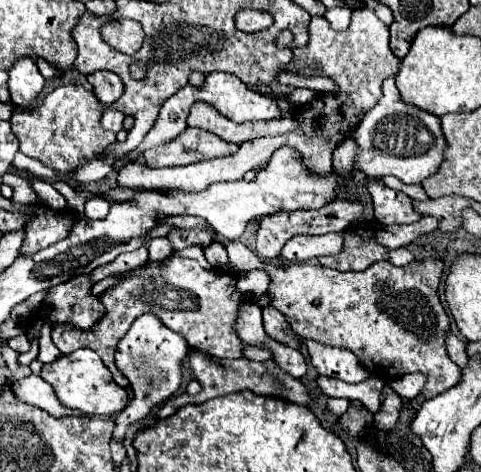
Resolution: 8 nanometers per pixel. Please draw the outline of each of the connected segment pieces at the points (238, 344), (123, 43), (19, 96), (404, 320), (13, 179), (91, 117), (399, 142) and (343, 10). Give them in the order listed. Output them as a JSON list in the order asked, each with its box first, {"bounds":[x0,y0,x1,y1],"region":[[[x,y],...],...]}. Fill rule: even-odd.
[{"bounds":[52,256,246,388],"region":[[[170,256],[158,264],[148,260],[146,266],[128,272],[126,280],[118,282],[100,296],[102,302],[106,302],[106,318],[102,318],[94,330],[70,330],[70,326],[58,326],[58,330],[52,332],[52,340],[62,354],[74,352],[78,348],[90,348],[98,352],[112,372],[114,384],[120,388],[128,388],[128,382],[126,376],[114,366],[116,344],[128,332],[132,322],[148,310],[152,310],[168,328],[182,334],[192,348],[216,358],[242,358],[246,344],[240,340],[234,324],[238,320],[240,306],[246,302],[246,296],[236,290],[236,280],[238,274],[226,270],[204,270],[192,258]]]},{"bounds":[102,18,144,54],"region":[[[121,18],[104,24],[102,38],[112,48],[116,48],[124,54],[136,54],[136,50],[142,46],[144,32],[142,32],[142,26],[139,22]]]},{"bounds":[8,58,46,108],"region":[[[20,58],[16,62],[16,66],[10,68],[8,74],[10,74],[8,88],[10,88],[12,102],[20,108],[30,108],[34,98],[46,86],[46,80],[38,72],[34,60],[32,58]]]},{"bounds":[162,216,462,400],"region":[[[164,216],[162,222],[174,228],[202,226],[212,234],[213,242],[224,244],[230,264],[236,270],[248,272],[258,266],[270,270],[270,278],[274,278],[274,282],[270,284],[268,294],[274,296],[274,306],[288,316],[294,332],[306,340],[354,352],[358,362],[372,376],[390,382],[404,374],[422,372],[426,376],[426,384],[422,388],[422,396],[426,400],[454,388],[460,382],[462,368],[458,368],[446,352],[450,320],[438,296],[440,276],[444,270],[444,262],[440,258],[414,260],[402,268],[382,260],[362,272],[338,272],[320,264],[272,266],[260,262],[260,258],[242,242],[218,238],[204,218]]]},{"bounds":[2,172,40,206],"region":[[[8,172],[8,174],[2,176],[2,180],[4,180],[4,184],[8,184],[8,186],[14,188],[12,200],[16,202],[16,206],[22,206],[22,204],[26,204],[26,202],[40,202],[38,196],[34,194],[34,190],[30,188],[30,184],[28,184],[24,178],[20,178],[18,174]]]},{"bounds":[12,86,116,174],"region":[[[60,86],[50,92],[42,104],[30,110],[16,110],[12,114],[12,126],[16,126],[16,138],[20,140],[20,150],[44,166],[60,172],[72,174],[94,156],[98,156],[106,146],[116,142],[116,134],[104,130],[100,124],[100,102],[96,96],[82,86]]]},{"bounds":[354,76,446,184],"region":[[[394,76],[384,80],[382,98],[364,114],[356,128],[354,140],[360,146],[360,154],[354,162],[354,172],[362,170],[368,178],[392,174],[406,184],[420,184],[424,178],[436,174],[446,158],[446,138],[440,126],[440,118],[404,104],[394,84]]]},{"bounds":[324,6,350,30],"region":[[[338,6],[338,8],[332,8],[332,10],[328,10],[326,14],[324,14],[324,18],[330,22],[330,26],[334,28],[334,30],[346,30],[348,28],[348,24],[350,24],[350,10],[346,8],[346,6]]]}]

